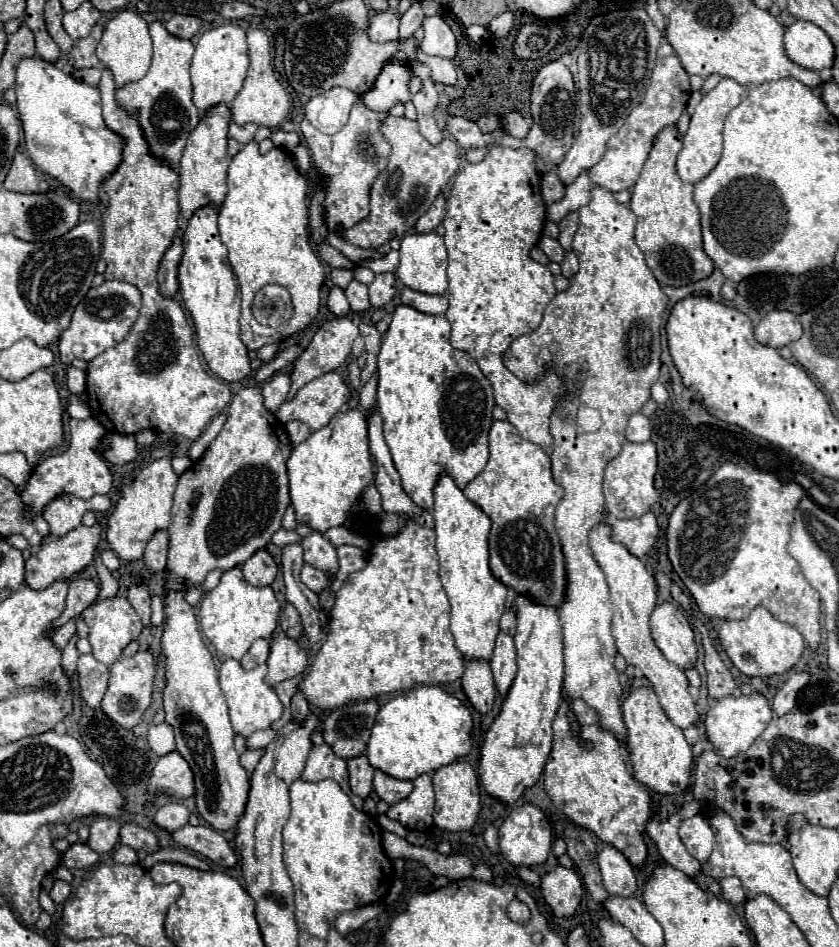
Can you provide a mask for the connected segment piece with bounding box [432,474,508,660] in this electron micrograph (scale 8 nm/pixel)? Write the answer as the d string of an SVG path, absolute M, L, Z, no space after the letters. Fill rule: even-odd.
M440 474L434 486L432 514L436 530L436 550L440 556L440 580L452 606L450 630L454 634L456 646L466 660L472 660L472 656L490 660L494 640L500 632L498 620L506 608L508 596L508 588L494 578L488 566L490 518L464 496L450 474Z

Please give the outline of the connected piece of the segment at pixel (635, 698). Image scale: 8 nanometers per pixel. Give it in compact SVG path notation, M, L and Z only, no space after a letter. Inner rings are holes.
M642 686L630 692L622 704L624 724L628 728L626 750L634 768L636 780L656 794L674 794L688 786L692 774L692 748L684 738L682 728L674 726L664 714L658 696L652 688Z

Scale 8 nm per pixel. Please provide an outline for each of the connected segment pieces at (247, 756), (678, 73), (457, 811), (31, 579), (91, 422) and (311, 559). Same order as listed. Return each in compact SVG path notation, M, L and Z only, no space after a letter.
M246 750L244 754L240 754L240 764L244 766L244 770L250 774L252 768L256 768L260 756L264 754L264 750Z
M678 56L658 58L656 68L650 78L650 86L646 90L644 100L630 112L622 128L608 140L608 150L604 158L590 168L590 180L602 188L608 188L612 192L620 192L626 188L632 188L640 176L640 170L648 158L648 152L652 150L652 142L660 130L666 126L676 126L680 114L686 108L686 102L690 98L690 80L688 72L682 68Z
M454 762L436 770L432 776L432 782L436 792L434 824L448 832L462 832L472 828L480 812L480 784L474 768L466 762Z
M96 522L94 526L78 526L74 528L72 532L68 532L66 536L62 538L56 538L56 536L50 536L40 552L32 554L28 560L26 560L26 584L30 588L48 588L48 584L56 582L56 580L68 580L76 572L84 570L88 564L92 564L92 558L94 558L94 552L98 548L98 542L100 542L100 532L102 532L102 526Z
M94 418L86 420L70 420L70 446L64 452L58 452L46 460L42 460L36 470L32 472L26 488L22 490L22 504L26 506L24 516L30 522L34 516L40 516L56 496L60 494L72 494L82 500L90 500L96 494L108 494L112 488L112 474L106 466L106 460L96 454L96 448L100 446L102 438L108 434L108 430Z
M312 532L310 536L306 536L302 540L302 548L304 548L304 562L306 564L316 566L332 576L338 572L336 548L320 532Z

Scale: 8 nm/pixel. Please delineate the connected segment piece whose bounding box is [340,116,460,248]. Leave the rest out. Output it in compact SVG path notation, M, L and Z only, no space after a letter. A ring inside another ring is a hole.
M386 116L380 122L380 132L390 142L392 152L388 166L372 184L370 214L352 228L340 230L340 236L346 242L360 248L378 248L394 236L402 238L408 230L414 228L416 220L432 206L436 196L460 168L460 146L456 144L456 140L444 138L438 146L434 146L426 138L422 138L416 120Z

